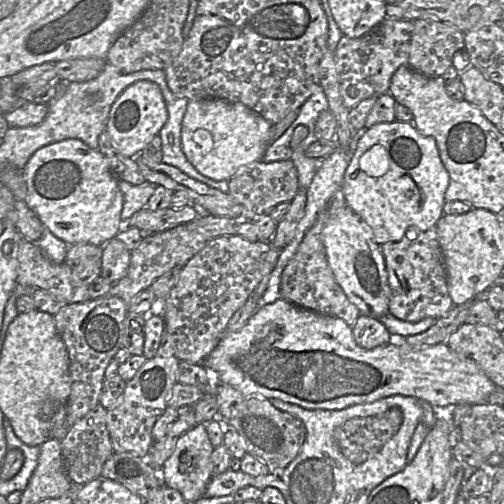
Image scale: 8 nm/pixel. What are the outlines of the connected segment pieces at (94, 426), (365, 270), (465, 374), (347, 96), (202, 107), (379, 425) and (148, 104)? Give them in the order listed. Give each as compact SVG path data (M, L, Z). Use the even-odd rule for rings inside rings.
M98 403L74 423L66 436L60 440L64 469L73 485L82 486L100 476L104 463L114 453L107 430L107 412Z
M337 191L327 203L328 221L322 232L328 264L346 296L362 315L381 318L389 313L391 289L381 246L374 240L370 226L347 204Z
M284 298L259 307L240 330L225 333L202 365L216 371L223 384L239 390L246 398L277 398L305 409L341 410L393 395L412 396L436 407L471 406L489 404L486 402L497 388L474 360L455 352L446 343L413 347L389 342L365 349L355 342L352 327L344 320L298 307Z
M385 18L361 37L349 38L342 35L335 51L335 62L340 94L347 109L353 109L364 99L389 92L395 71L407 65L414 21Z
M222 99L189 100L182 121L182 150L202 175L229 181L242 167L262 160L270 143L272 124L239 102Z
M393 407L375 416L347 420L334 429L333 439L350 462L361 464L385 445L402 421L401 409Z
M140 80L127 87L112 104L106 131L112 145L124 156L135 158L152 141L168 120L168 111L158 84Z

